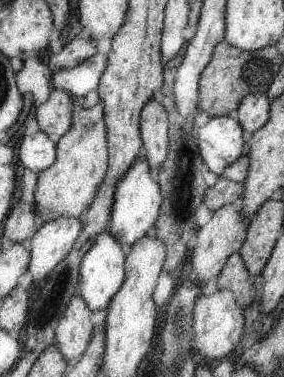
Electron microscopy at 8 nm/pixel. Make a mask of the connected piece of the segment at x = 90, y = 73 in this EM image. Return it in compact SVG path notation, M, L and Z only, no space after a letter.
M103 52L93 55L91 59L72 67L53 72L51 83L53 89L65 90L77 97L85 97L89 91L95 91L100 85L101 75L107 68L108 57Z

